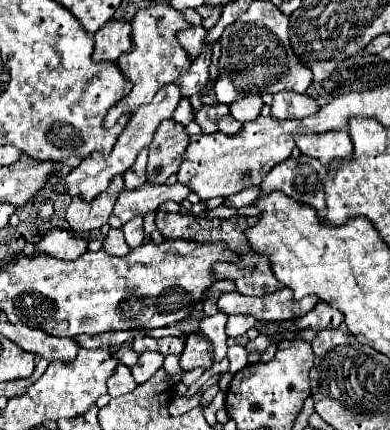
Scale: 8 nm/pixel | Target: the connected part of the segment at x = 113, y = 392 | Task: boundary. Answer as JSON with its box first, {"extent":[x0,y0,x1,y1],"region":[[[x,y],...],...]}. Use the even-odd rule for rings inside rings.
{"extent":[108,366,138,398],"region":[[[118,366],[118,370],[114,372],[114,376],[108,380],[108,394],[114,398],[114,396],[122,396],[126,392],[132,392],[138,384],[134,382],[132,374],[130,374],[130,368],[126,366]]]}

